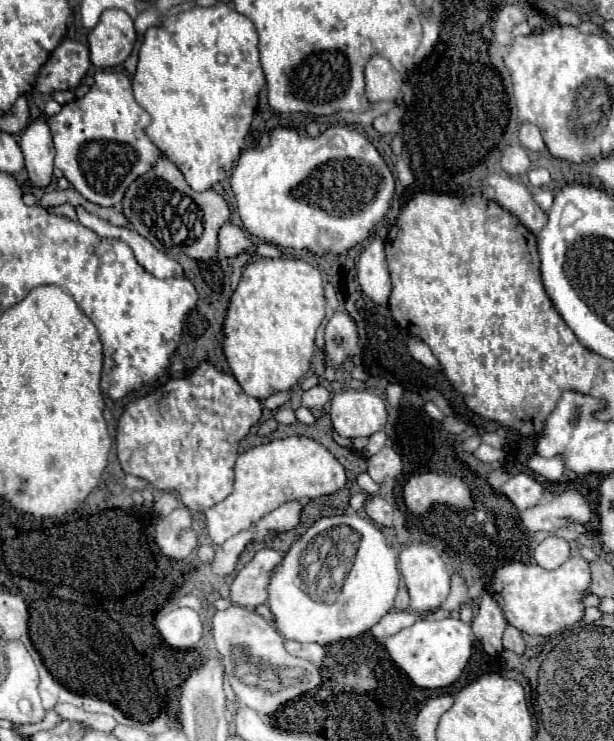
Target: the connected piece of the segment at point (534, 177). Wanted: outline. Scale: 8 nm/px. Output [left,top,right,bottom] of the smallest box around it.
[529,167,551,187]

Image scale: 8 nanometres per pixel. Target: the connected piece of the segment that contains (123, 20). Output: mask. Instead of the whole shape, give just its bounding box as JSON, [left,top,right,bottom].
[89,9,137,67]

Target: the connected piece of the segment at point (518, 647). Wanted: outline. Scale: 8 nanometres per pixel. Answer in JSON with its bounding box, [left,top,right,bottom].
[503,629,525,655]

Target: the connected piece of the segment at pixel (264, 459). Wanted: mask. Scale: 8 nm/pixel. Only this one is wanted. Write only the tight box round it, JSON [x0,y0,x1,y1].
[205,435,347,545]

